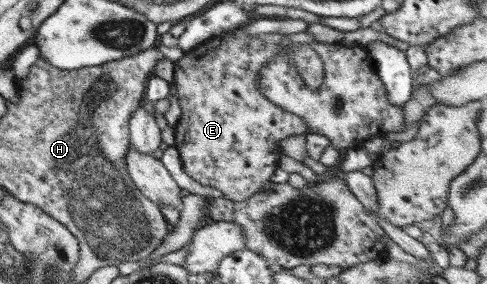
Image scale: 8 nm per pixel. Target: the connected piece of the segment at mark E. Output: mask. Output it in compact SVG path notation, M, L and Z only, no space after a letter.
M246 26L238 27L221 36L208 40L195 48L185 58L174 64L174 84L177 90L177 100L181 106L181 117L175 129L176 144L179 156L182 159L186 174L202 186L217 188L224 194L224 198L231 201L241 201L256 194L263 186L270 182L272 174L279 168L278 158L280 141L295 135L306 135L309 132L308 123L299 116L286 112L276 106L263 95L260 88L260 69L273 60L280 47L288 47L292 54L289 56L292 65L296 67L302 81L312 90L318 90L324 83L323 60L308 44L293 44L286 38L286 34L248 34Z

